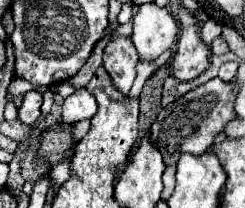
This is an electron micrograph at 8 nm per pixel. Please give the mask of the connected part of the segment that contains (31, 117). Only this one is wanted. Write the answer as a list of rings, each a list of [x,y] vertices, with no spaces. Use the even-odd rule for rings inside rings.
[[[30,90],[22,98],[22,106],[18,110],[18,120],[24,124],[34,124],[40,116],[40,106],[42,106],[42,94],[36,90]]]

